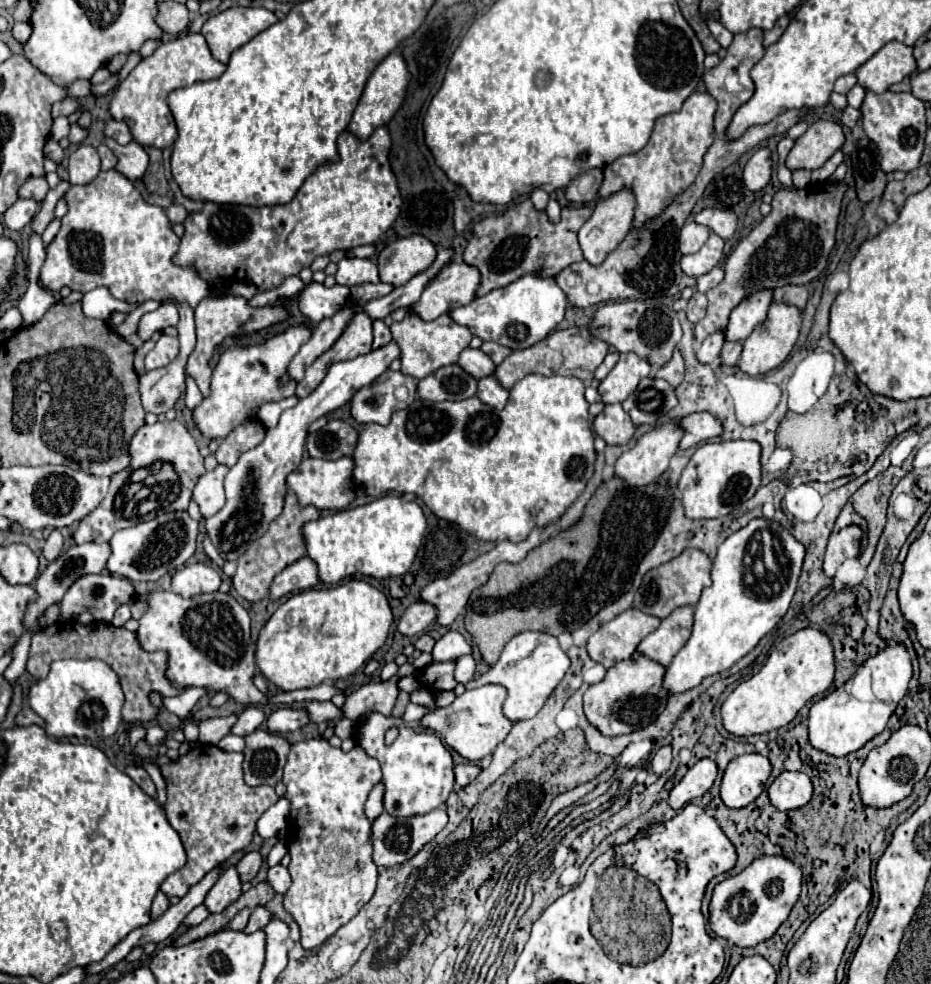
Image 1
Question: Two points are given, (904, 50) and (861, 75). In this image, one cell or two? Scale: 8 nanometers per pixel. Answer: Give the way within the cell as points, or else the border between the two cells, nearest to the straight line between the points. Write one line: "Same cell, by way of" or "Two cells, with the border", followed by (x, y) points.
Same cell, by way of (881, 54)

